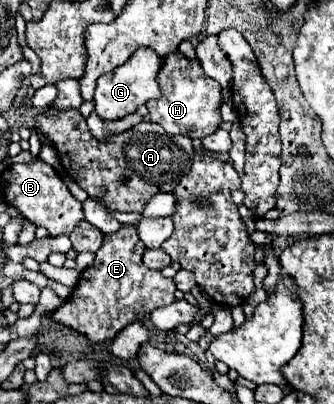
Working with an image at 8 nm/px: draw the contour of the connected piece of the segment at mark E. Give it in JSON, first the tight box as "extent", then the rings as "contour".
{"extent":[52,226,176,344],"contour":[[[122,226],[114,234],[106,234],[96,260],[82,272],[80,282],[68,296],[68,300],[52,312],[52,322],[76,330],[94,344],[112,340],[128,324],[142,320],[152,310],[174,302],[176,284],[172,278],[164,278],[158,270],[150,270],[142,264],[144,242],[136,236],[134,226]]]}

